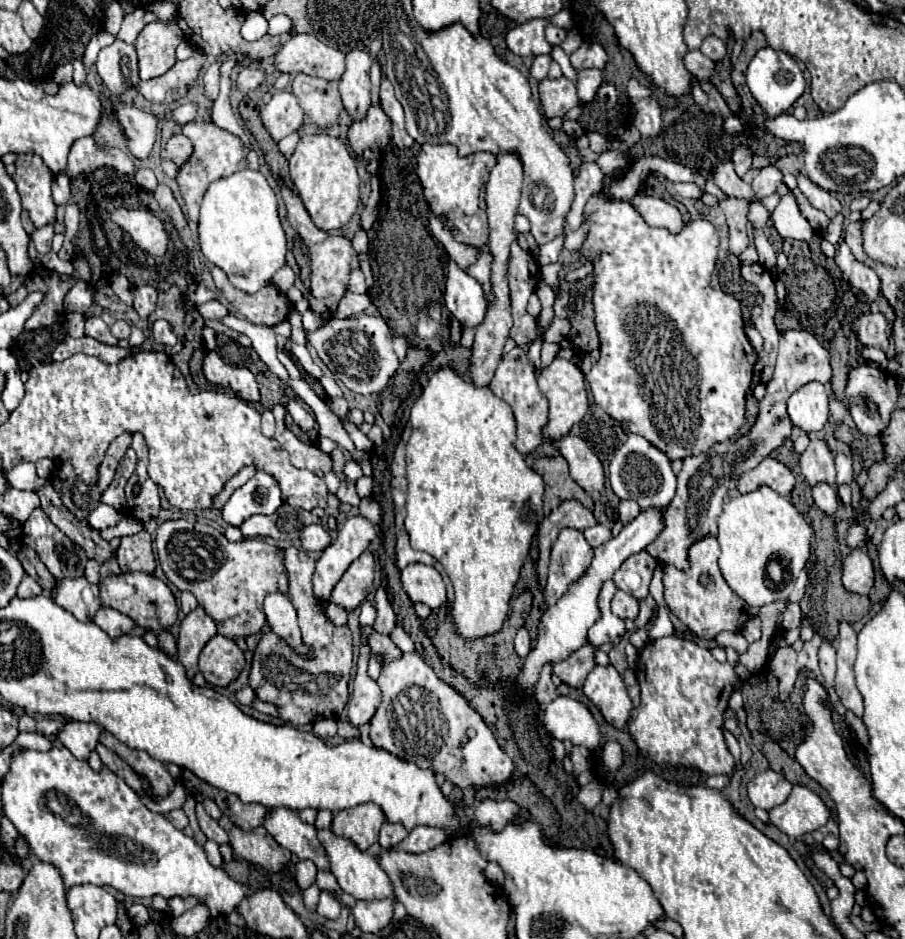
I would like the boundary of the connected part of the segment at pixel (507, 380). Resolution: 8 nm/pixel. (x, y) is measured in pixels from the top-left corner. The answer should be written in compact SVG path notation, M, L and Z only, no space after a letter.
M514 348L508 354L502 356L498 370L490 382L492 392L502 398L504 402L508 402L514 410L516 416L516 424L518 424L518 436L514 442L514 448L520 454L528 454L532 452L536 446L540 446L540 438L542 438L542 430L548 424L548 400L544 398L544 394L540 392L538 384L536 384L536 370L530 364L526 350L522 348Z

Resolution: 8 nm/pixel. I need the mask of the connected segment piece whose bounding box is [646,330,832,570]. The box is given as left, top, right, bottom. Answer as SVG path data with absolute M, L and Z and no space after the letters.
M788 330L780 336L778 348L778 362L772 380L766 384L766 396L760 402L760 414L752 430L738 438L734 446L714 444L708 452L698 456L684 458L684 466L678 474L678 490L670 506L666 508L664 532L646 548L656 560L664 564L674 564L680 570L688 568L686 550L696 540L716 534L716 520L722 514L722 502L728 492L728 482L732 476L742 476L746 470L752 470L760 464L774 448L778 448L792 432L792 422L786 416L786 398L802 388L804 384L816 380L820 384L830 382L832 368L830 368L830 354L828 350L806 330Z

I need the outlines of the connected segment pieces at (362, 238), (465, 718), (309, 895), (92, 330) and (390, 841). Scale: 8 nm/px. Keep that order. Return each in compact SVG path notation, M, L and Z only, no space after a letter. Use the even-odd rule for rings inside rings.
M360 226L352 238L352 246L356 252L366 252L368 250L368 236L366 236L366 230Z
M404 654L394 662L386 662L378 684L382 688L382 704L370 720L370 740L376 748L400 760L410 760L420 768L434 768L434 774L444 774L448 782L460 788L492 786L510 778L514 764L498 746L484 720L418 654ZM466 728L474 728L476 736L462 748L460 740Z
M312 884L306 892L304 892L304 904L308 910L314 910L318 904L318 896L320 896L320 888L316 884Z
M100 316L86 318L86 336L96 338L96 340L100 340L104 344L118 344L118 338L112 336L108 324Z
M386 822L380 830L380 846L394 846L394 844L400 844L406 836L410 834L408 828L404 828L402 824L394 824L394 822Z

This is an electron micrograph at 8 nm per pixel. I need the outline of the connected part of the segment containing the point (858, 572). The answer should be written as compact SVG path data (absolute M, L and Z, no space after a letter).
M858 548L852 550L842 564L842 584L848 592L856 592L856 594L864 594L868 596L868 592L874 586L874 568L872 568L872 560L868 558L868 554Z

